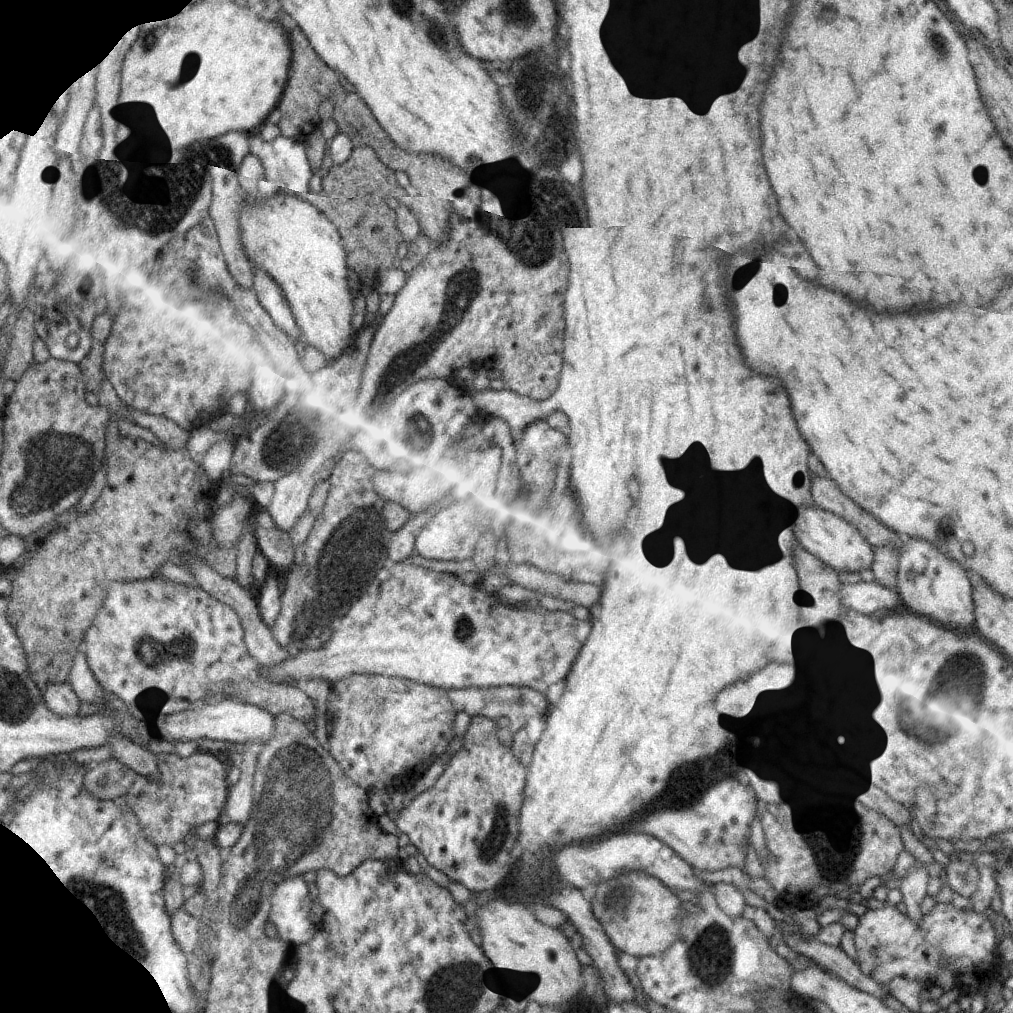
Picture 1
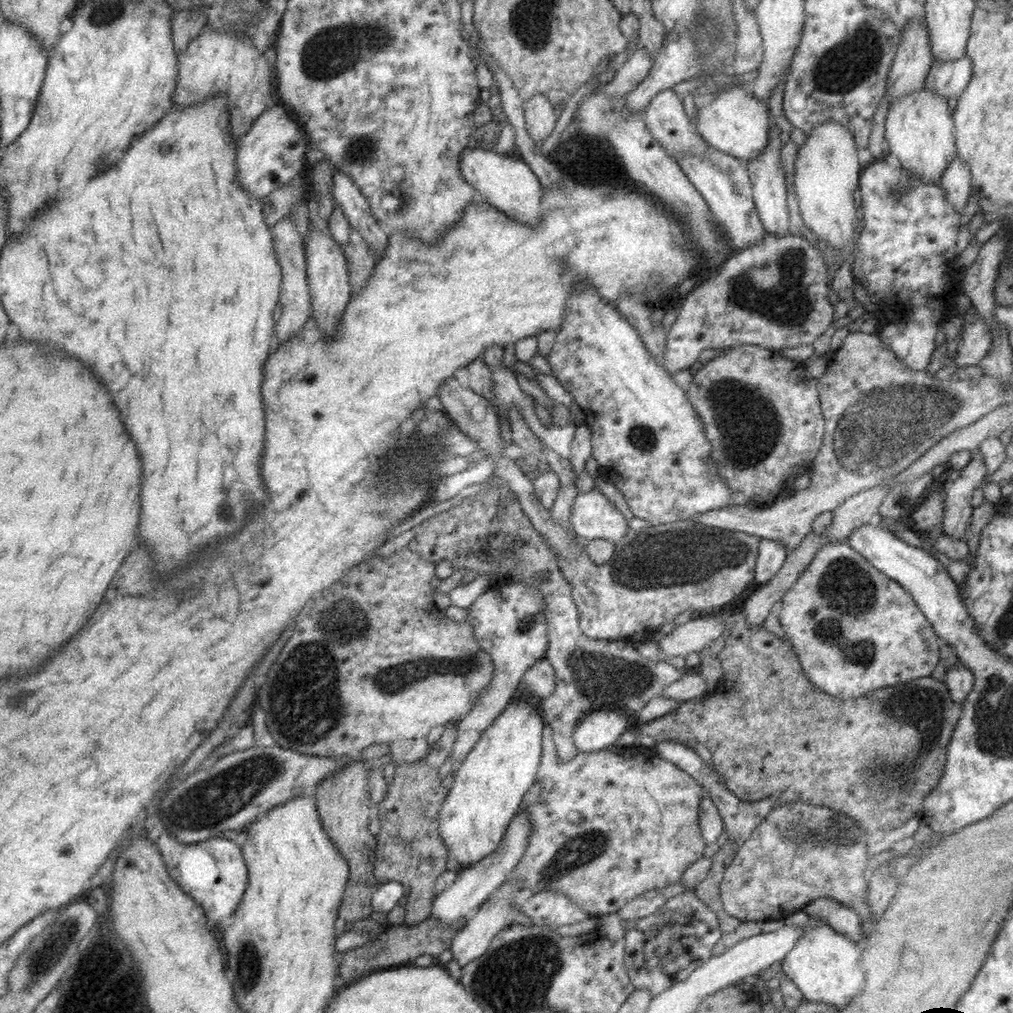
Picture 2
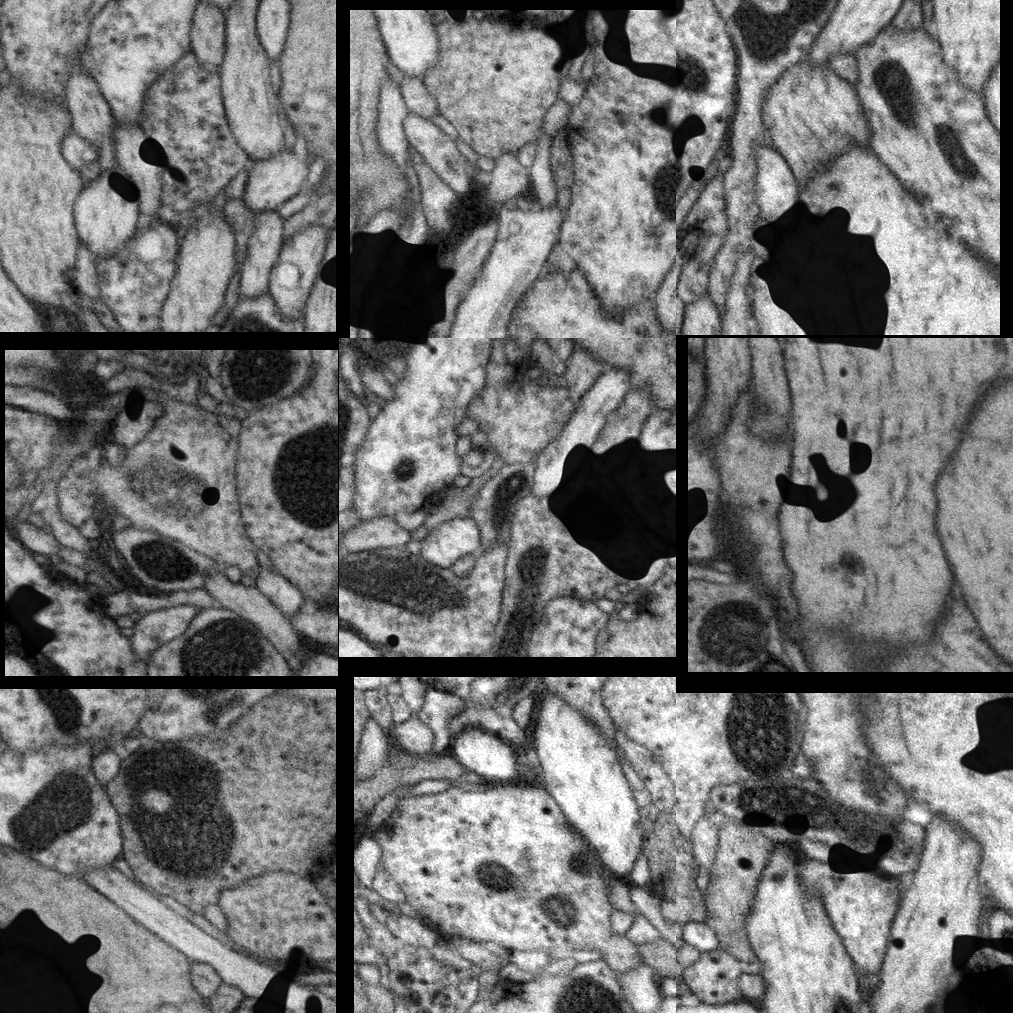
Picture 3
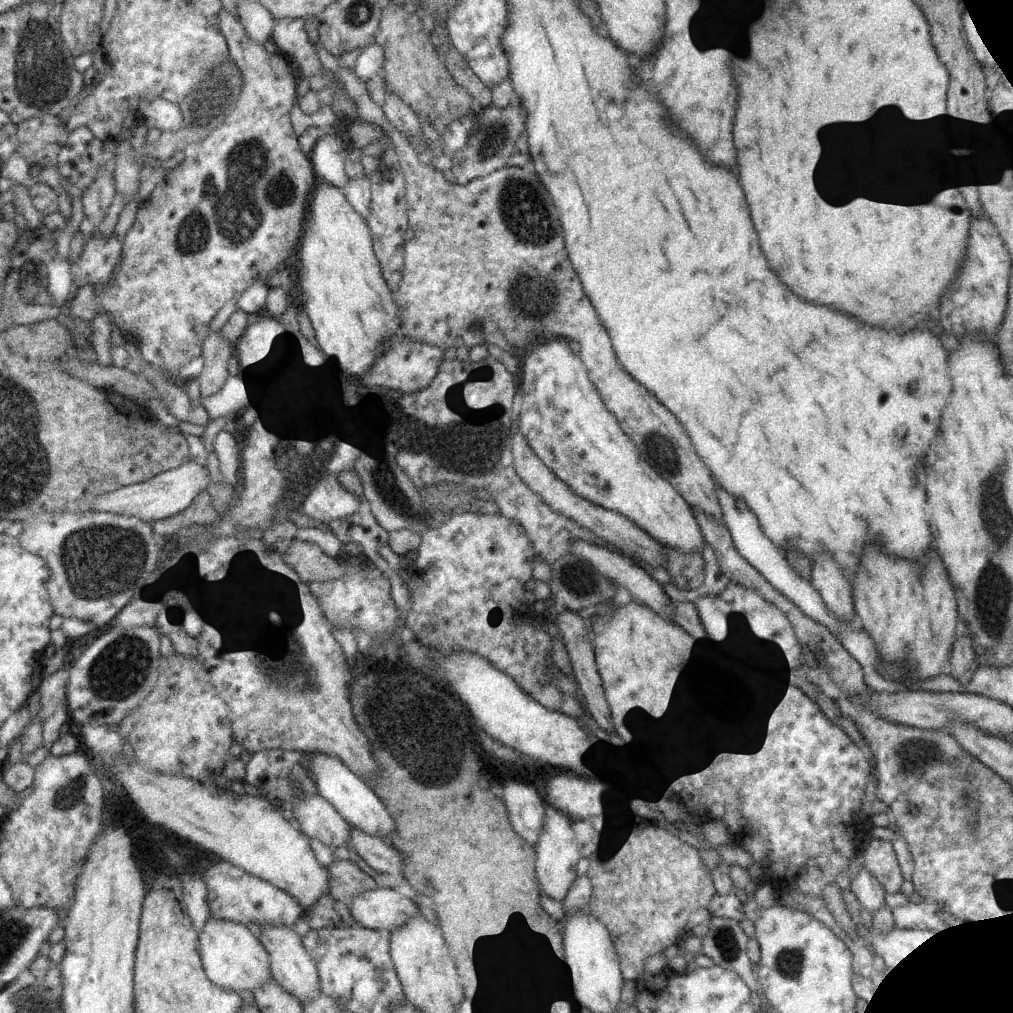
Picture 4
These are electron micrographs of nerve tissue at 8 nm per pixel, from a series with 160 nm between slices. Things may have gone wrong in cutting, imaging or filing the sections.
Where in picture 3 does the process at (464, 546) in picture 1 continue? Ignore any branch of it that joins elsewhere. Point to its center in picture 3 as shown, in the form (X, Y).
(451, 540)

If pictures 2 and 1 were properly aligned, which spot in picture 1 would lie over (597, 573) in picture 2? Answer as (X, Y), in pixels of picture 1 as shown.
(386, 499)

